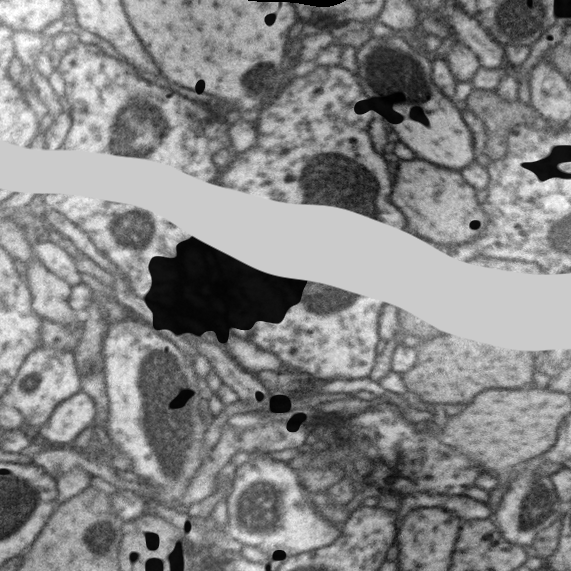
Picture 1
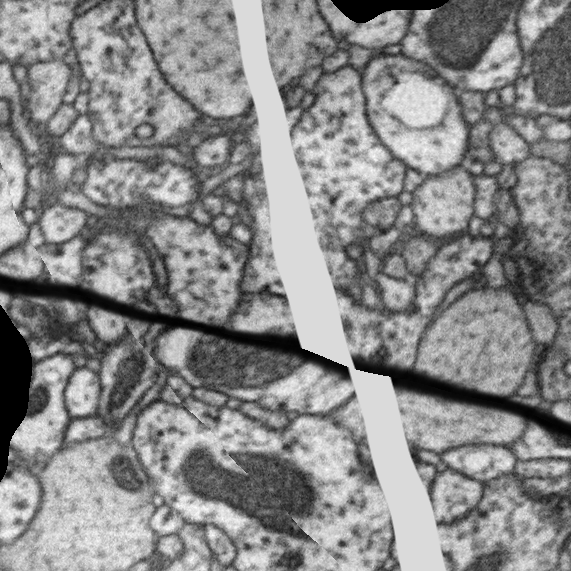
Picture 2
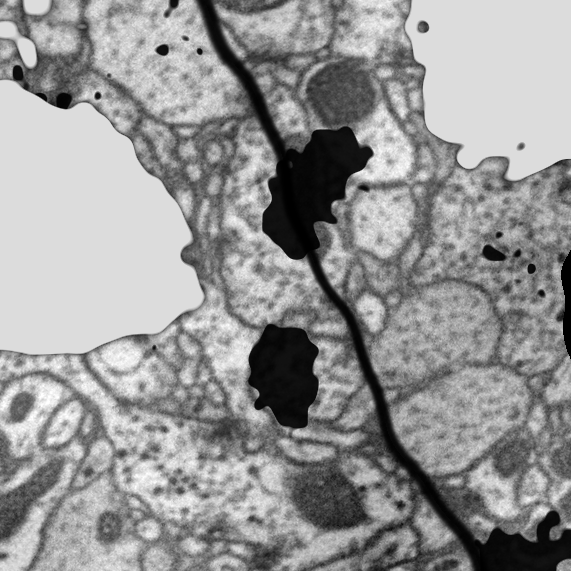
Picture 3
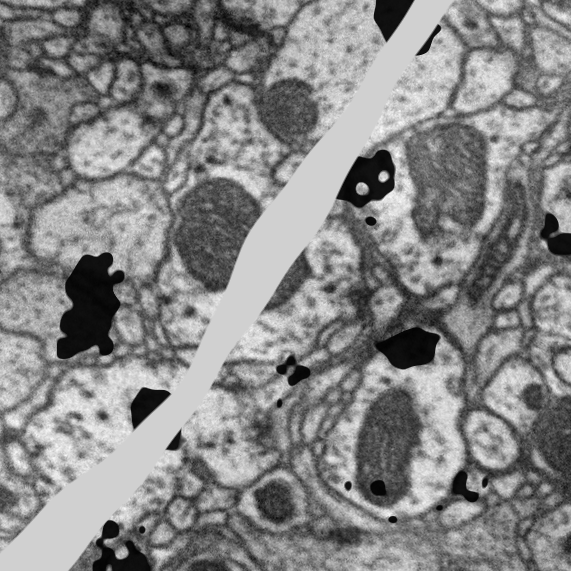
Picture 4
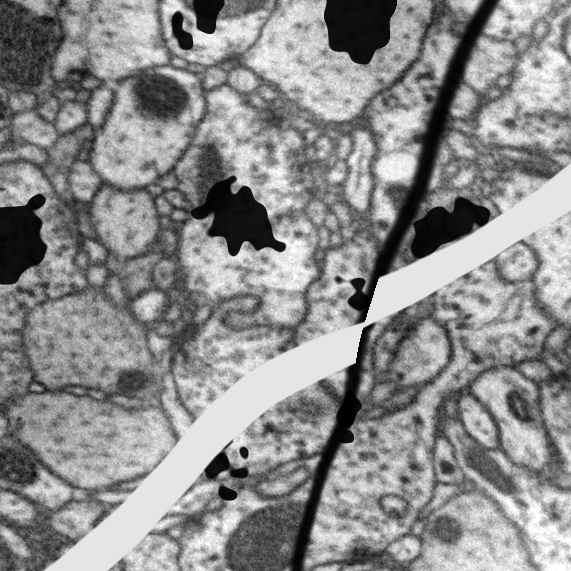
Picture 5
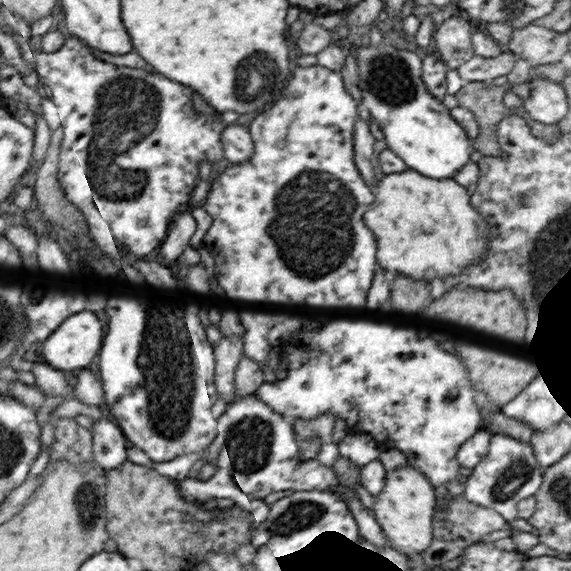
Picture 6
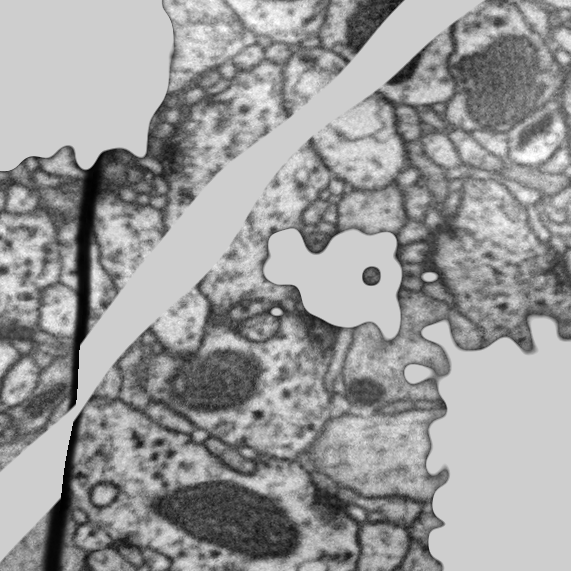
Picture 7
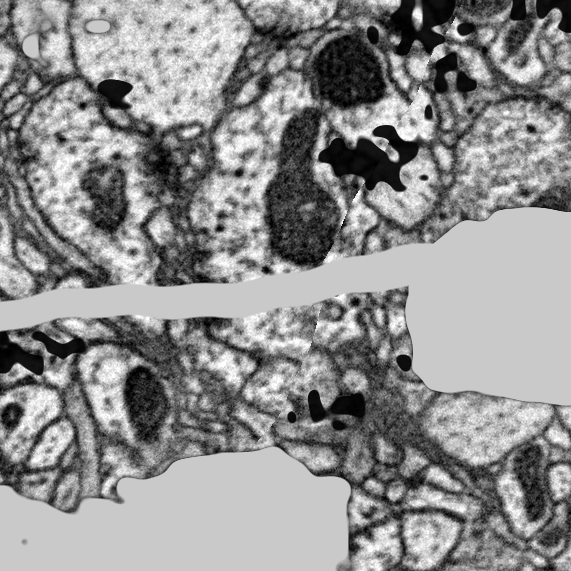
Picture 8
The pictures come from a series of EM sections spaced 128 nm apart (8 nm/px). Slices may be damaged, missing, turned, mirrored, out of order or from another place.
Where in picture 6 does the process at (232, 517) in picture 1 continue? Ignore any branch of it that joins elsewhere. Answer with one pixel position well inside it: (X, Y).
(248, 448)

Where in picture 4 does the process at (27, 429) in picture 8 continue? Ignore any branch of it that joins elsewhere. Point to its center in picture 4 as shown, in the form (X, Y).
(516, 394)

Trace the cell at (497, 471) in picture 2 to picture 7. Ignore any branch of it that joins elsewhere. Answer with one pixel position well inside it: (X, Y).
(397, 511)

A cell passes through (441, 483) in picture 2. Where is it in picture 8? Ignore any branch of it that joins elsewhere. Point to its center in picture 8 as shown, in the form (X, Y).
(428, 538)

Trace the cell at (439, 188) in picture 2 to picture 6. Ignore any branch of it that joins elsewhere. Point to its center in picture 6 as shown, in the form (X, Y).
(424, 227)

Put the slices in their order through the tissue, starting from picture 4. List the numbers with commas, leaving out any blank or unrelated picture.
4, 6, 1, 8, 3, 5, 7, 2

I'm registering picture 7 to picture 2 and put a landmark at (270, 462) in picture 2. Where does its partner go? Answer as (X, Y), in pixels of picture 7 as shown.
(221, 495)

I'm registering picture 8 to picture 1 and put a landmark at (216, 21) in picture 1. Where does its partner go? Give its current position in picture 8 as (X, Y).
(174, 47)

